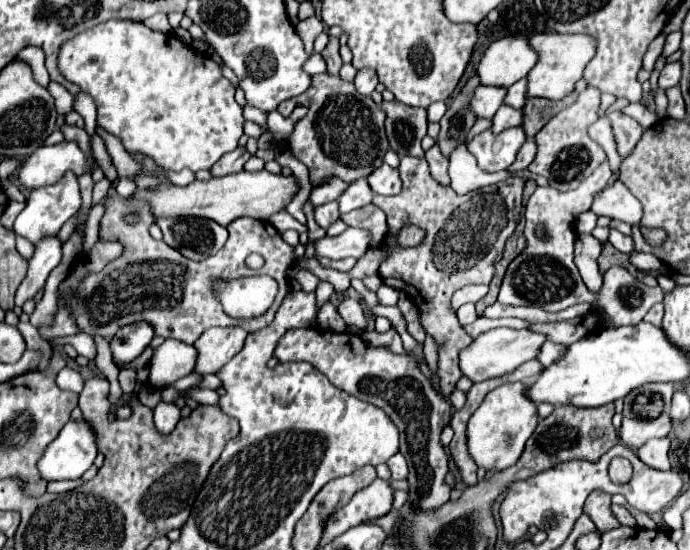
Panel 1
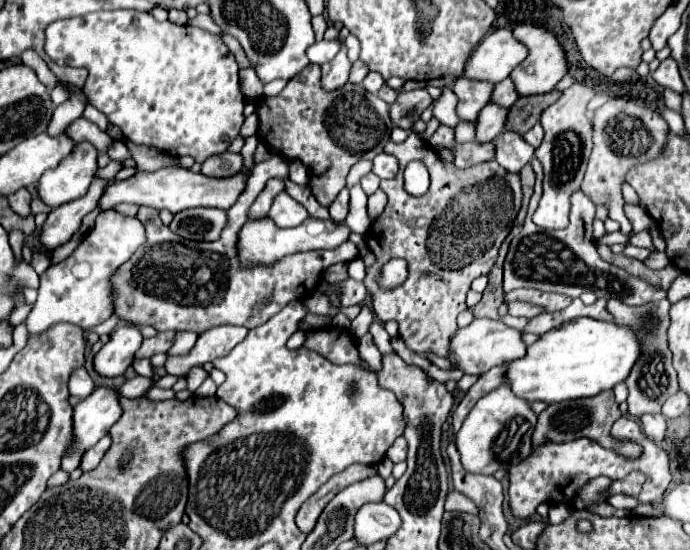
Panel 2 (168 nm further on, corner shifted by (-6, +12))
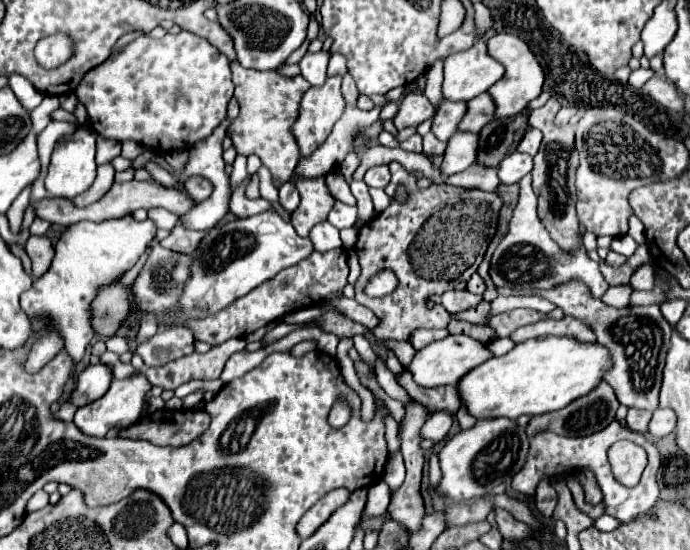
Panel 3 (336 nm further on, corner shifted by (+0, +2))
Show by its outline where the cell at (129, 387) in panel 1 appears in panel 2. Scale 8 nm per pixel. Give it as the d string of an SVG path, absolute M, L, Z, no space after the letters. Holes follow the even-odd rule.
M168 330L168 332L158 332L154 338L142 340L142 346L138 348L136 358L150 358L156 352L166 354L174 342L174 336L176 336L176 330Z

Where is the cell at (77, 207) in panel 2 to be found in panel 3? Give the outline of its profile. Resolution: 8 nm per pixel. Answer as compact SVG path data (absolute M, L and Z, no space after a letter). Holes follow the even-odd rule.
M104 164L104 166L98 166L98 176L94 180L94 184L90 186L90 190L78 194L78 198L74 198L74 206L82 208L82 206L88 206L96 200L100 200L114 184L114 168L110 164Z

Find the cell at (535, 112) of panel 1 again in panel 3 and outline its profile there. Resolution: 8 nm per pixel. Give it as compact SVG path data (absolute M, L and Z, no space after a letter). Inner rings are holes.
M522 110L516 116L494 118L480 130L480 148L478 160L484 166L498 166L502 158L512 154L518 148L518 142L528 130L528 110Z

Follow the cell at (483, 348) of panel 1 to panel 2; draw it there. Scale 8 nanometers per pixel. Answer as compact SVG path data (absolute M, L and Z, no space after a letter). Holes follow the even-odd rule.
M472 320L466 328L458 328L450 338L450 350L448 360L454 364L456 370L462 370L464 374L484 374L494 366L500 366L502 362L516 360L524 356L526 346L520 338L520 332L514 328L508 328L502 320Z

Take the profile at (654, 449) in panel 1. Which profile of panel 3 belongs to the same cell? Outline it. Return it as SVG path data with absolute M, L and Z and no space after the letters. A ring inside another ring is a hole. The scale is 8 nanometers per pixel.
M628 410L628 416L626 416L626 424L630 430L634 432L640 432L640 434L646 434L648 432L648 422L652 418L652 412L646 412L646 410Z

